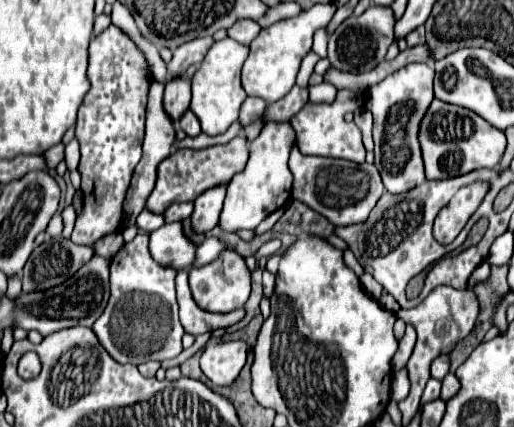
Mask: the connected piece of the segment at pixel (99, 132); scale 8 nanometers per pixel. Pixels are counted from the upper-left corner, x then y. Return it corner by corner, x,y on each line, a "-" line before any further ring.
109,25
101,35
91,39
89,45
89,69
87,77
91,89
87,91
79,113
77,113
77,139
81,143
81,193
83,193
83,213
75,221
75,229
71,235
73,243
91,245
97,239
115,233
123,219
123,199
133,175
135,165
141,159
141,143
145,135
145,107
147,107
147,89
151,81
151,71
145,63
143,53
135,47
135,43
123,35
115,25

